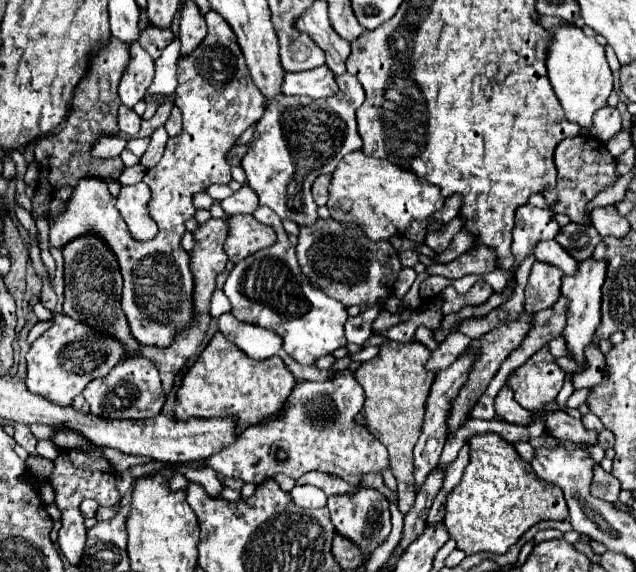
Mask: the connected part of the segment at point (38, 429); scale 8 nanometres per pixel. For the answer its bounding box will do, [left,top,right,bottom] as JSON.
[30,424,60,440]

